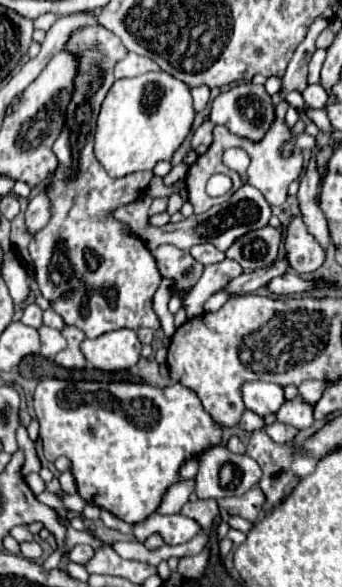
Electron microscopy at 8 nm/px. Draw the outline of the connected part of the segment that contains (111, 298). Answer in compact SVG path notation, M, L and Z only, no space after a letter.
M90 25L86 29L80 29L78 33L74 33L74 37L70 37L64 49L70 49L70 53L78 51L82 53L82 57L78 55L78 73L74 75L74 93L70 97L70 105L66 107L66 125L62 127L62 133L52 145L52 151L58 159L58 167L46 191L46 197L50 197L50 221L44 229L40 229L34 235L34 245L28 245L36 283L40 283L42 297L50 301L50 309L56 311L66 325L82 329L90 339L124 327L134 331L140 327L160 329L158 317L152 311L152 297L162 281L158 267L154 265L154 257L150 249L146 249L144 241L130 233L128 225L112 219L114 209L138 201L146 193L154 173L138 171L114 179L104 171L104 167L98 163L92 151L92 133L96 129L96 117L100 113L100 105L108 89L114 83L114 65L126 57L126 49L118 41L118 37L102 25Z

